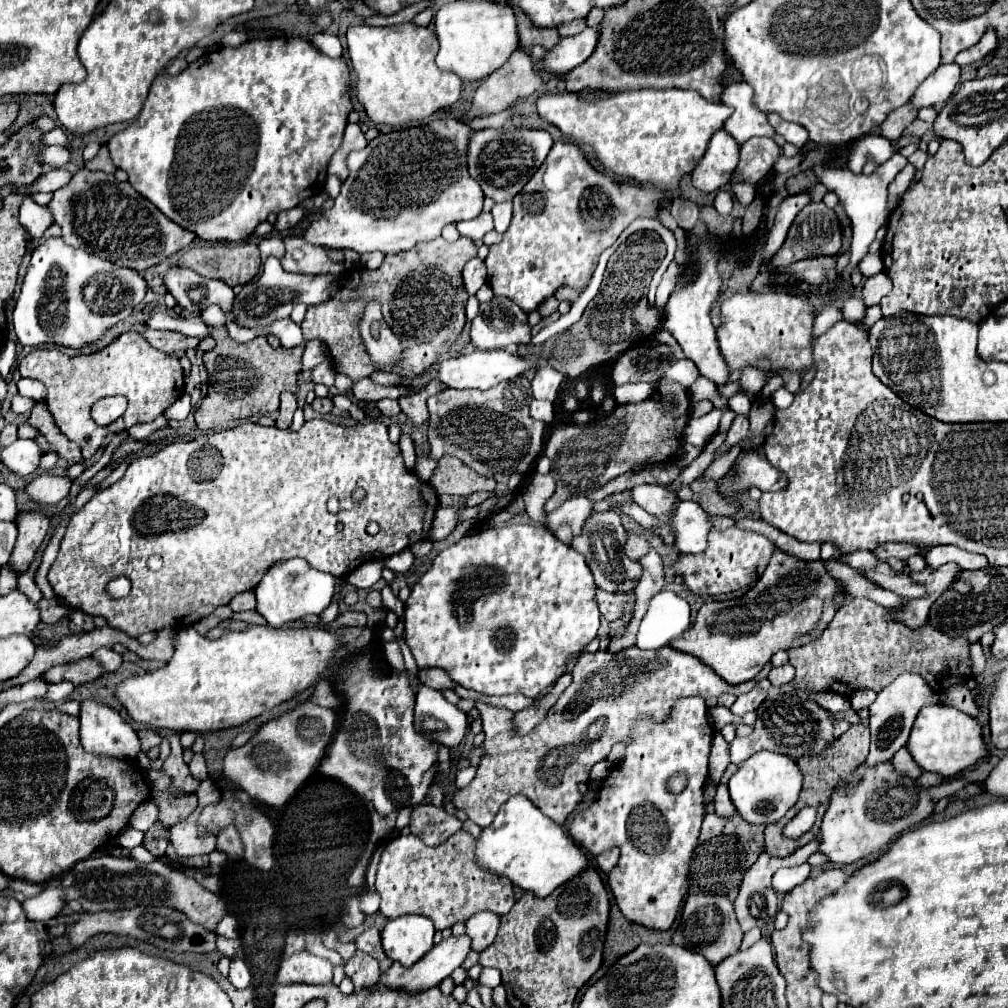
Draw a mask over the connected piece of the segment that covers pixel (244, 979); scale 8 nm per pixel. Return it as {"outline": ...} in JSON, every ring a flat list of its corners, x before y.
{"outline":[[236,958,236,960,230,962,230,976,228,976,228,980,230,980,230,982,234,984,234,988,238,988,238,990,242,990,242,988,246,988,246,986,250,984,252,974,250,974,250,968,244,964,244,960]]}

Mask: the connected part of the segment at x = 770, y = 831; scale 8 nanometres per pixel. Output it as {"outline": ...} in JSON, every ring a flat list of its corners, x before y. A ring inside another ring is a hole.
{"outline":[[784,816,782,820,778,820,776,824,768,824,766,830,764,830,764,836,766,836,766,852,770,856,788,856,796,848,800,848,800,844,806,844,804,838,798,838,798,840,786,840,786,838,782,838,782,830,786,826,786,818,788,816]]}

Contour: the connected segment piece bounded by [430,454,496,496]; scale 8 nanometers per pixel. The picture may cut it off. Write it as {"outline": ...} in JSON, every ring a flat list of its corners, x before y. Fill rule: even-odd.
{"outline":[[444,454,438,460,438,466,430,478,430,484,440,496,442,494,464,496,476,490,495,490,496,488,493,478,476,474,470,466,466,466,464,462,460,462,450,454]]}

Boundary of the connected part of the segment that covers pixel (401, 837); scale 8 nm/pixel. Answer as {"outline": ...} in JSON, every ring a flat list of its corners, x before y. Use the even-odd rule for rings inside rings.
{"outline":[[458,830,438,848,424,846,414,834,398,834,386,844,376,874,376,890,382,898,380,914,386,918,424,914,434,922,434,928,442,932,456,922,466,922,482,910,490,910,498,916,510,912,516,904,512,882,478,866,474,848,476,840,464,830]]}

